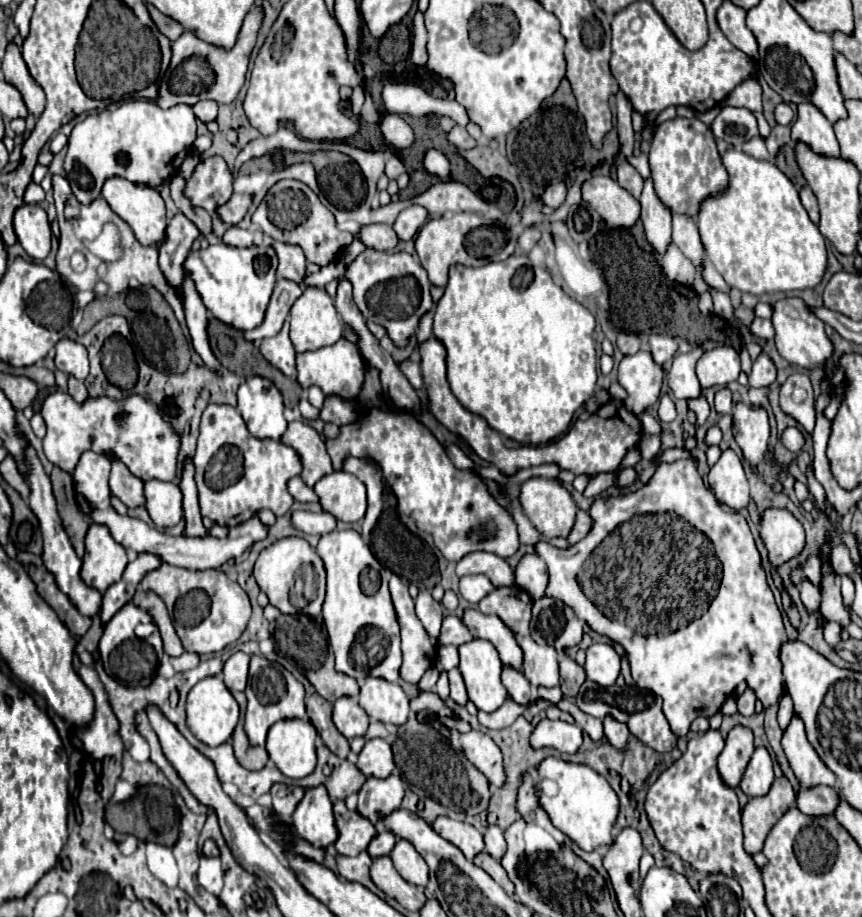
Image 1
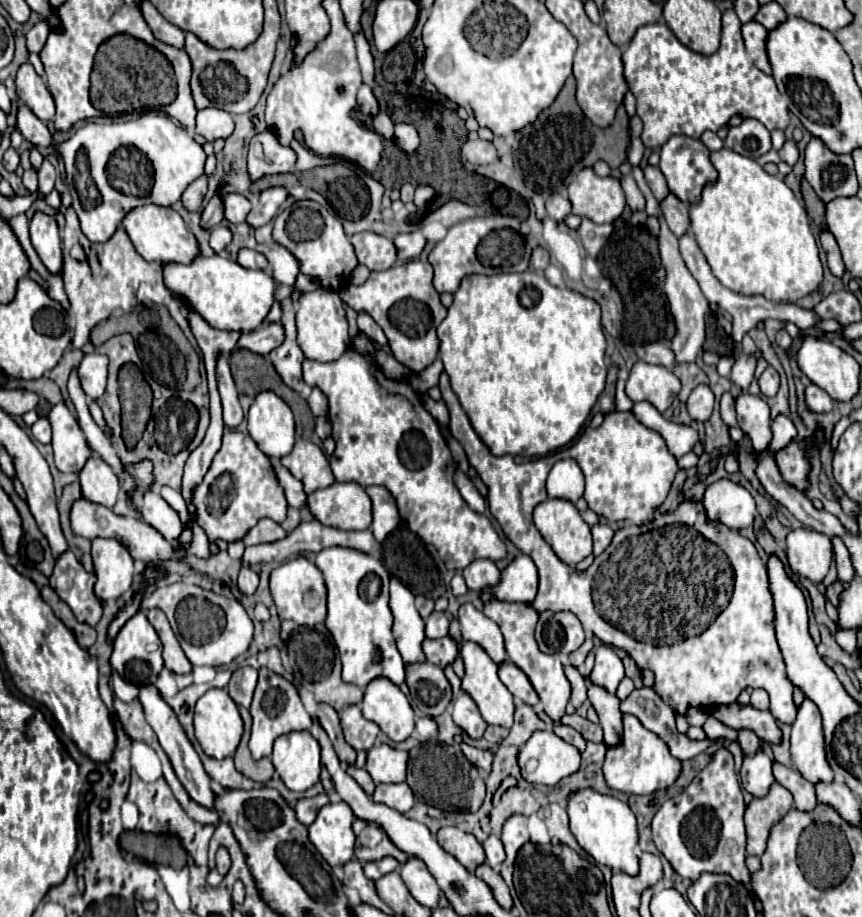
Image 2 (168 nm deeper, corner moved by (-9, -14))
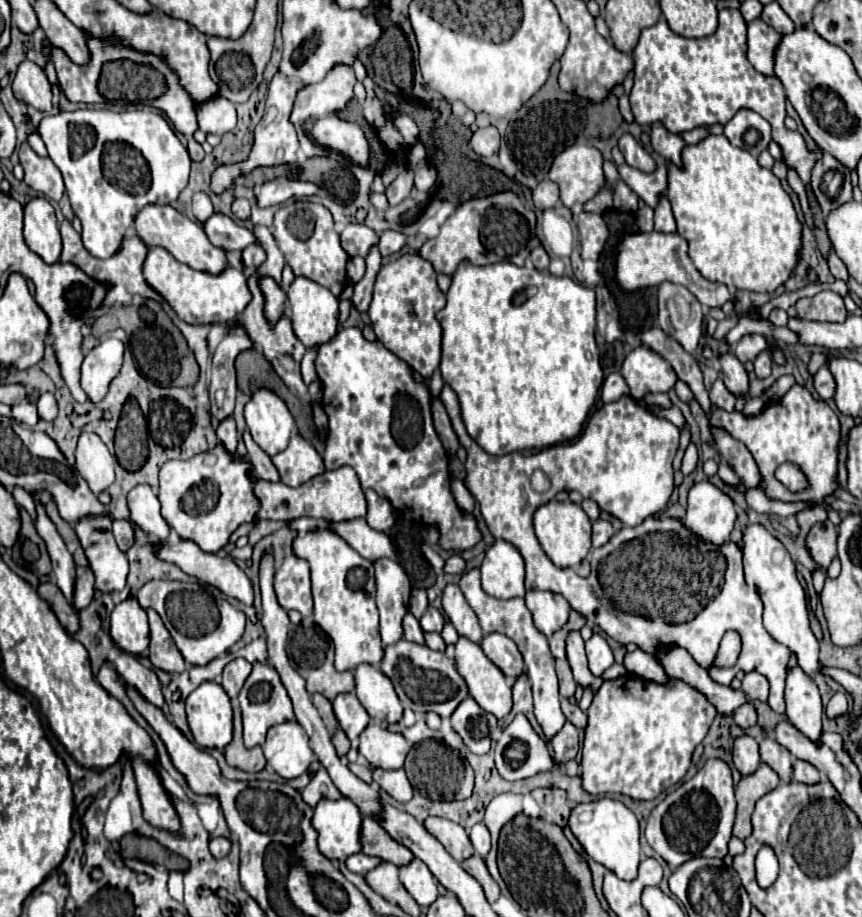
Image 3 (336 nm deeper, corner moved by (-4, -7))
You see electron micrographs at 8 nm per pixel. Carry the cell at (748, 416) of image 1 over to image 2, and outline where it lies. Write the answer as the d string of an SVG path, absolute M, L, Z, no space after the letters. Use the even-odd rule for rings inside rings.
M741 394L737 398L737 422L743 434L751 440L757 454L767 452L773 432L771 432L771 412L763 398Z

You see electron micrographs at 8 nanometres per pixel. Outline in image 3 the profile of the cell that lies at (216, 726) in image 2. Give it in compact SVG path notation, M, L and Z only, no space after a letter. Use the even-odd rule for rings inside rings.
M202 683L186 699L188 725L200 747L220 749L232 741L232 705L218 683Z

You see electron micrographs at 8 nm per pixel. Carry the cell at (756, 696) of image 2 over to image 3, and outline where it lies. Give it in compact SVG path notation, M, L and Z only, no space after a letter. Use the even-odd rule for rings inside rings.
M750 671L742 679L742 689L752 701L766 701L768 699L768 679L758 671Z

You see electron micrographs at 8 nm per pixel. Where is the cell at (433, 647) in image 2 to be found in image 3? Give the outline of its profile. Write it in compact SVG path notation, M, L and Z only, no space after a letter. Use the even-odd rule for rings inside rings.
M408 613L404 619L402 619L402 629L404 629L404 639L408 641L414 641L414 643L424 643L424 633L422 633L422 627L420 623L414 619L412 613Z

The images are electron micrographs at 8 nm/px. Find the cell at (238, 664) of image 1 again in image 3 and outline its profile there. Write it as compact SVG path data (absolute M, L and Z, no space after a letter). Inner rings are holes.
M238 657L238 659L232 659L226 667L224 667L224 673L222 673L222 687L224 691L228 693L230 699L236 699L244 681L248 679L252 671L252 663L248 663L246 659Z

